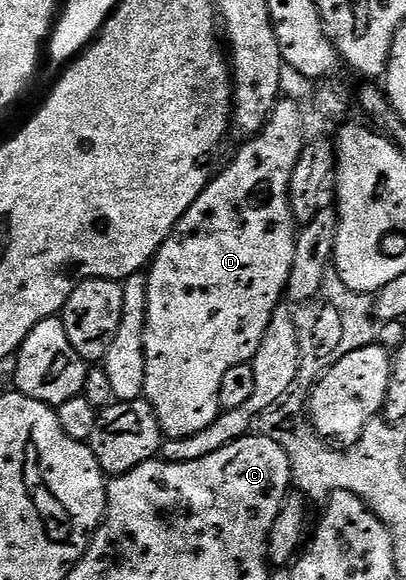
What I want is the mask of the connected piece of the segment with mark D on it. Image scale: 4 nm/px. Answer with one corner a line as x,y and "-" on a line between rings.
288,98
278,100
265,127
242,144
229,168
210,179
147,268
144,399
153,407
162,433
170,440
199,434
221,415
219,386
231,366
250,363
259,350
259,342
263,342
263,334
286,295
295,262
299,228
289,202
289,187
301,151
307,147
300,106

